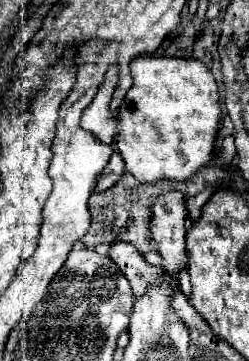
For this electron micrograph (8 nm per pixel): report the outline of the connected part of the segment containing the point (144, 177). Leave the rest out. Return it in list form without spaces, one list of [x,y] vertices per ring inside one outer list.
[[[137,56],[131,62],[133,68],[133,86],[127,90],[119,116],[111,116],[109,98],[111,92],[101,86],[93,102],[85,108],[81,116],[81,126],[91,130],[101,142],[109,144],[117,134],[117,150],[125,160],[127,172],[131,172],[139,182],[157,182],[157,180],[187,180],[197,170],[207,166],[213,158],[215,140],[221,120],[221,98],[215,76],[211,70],[197,58],[179,58],[179,56]]]

